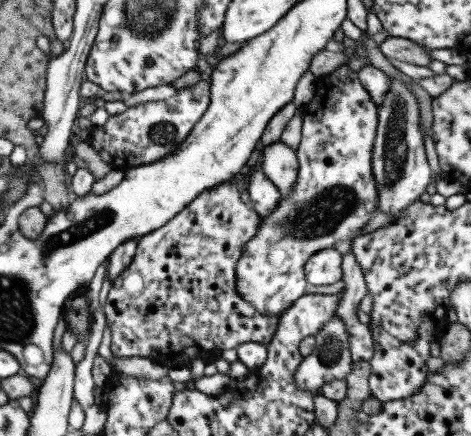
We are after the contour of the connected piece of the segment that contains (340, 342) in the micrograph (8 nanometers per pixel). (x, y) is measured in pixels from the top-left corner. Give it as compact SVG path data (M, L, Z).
M335 313L334 317L315 336L315 351L302 358L295 373L297 386L304 391L319 391L322 385L333 379L346 379L353 367L353 358L349 352L349 335L345 323Z

